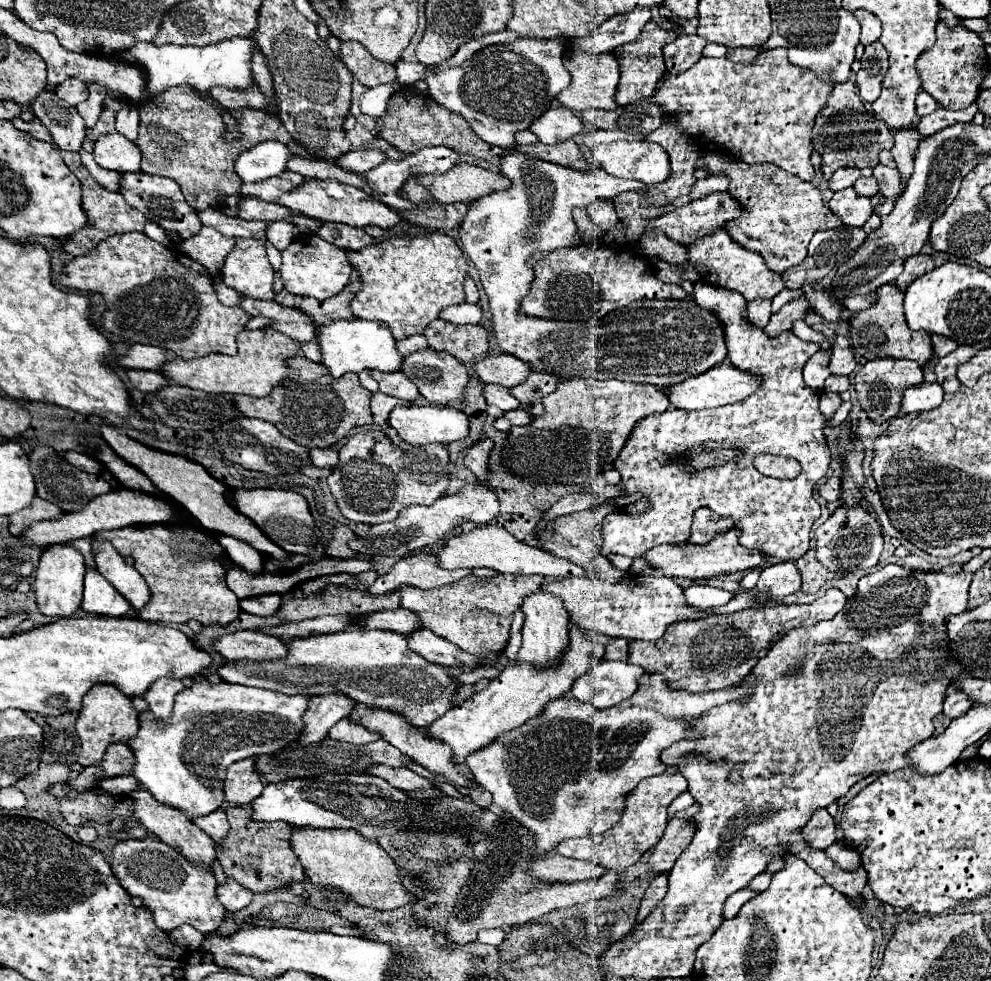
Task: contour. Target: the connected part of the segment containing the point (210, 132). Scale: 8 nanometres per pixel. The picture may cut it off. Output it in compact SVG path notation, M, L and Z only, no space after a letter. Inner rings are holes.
M185 86L167 88L161 96L155 96L151 102L139 104L139 138L137 146L141 150L141 170L147 174L167 176L177 180L189 206L197 210L217 208L223 210L225 198L231 194L241 194L241 178L233 172L235 158L261 142L281 140L283 144L293 144L291 134L285 130L281 120L263 110L231 110L233 118L239 124L239 138L225 140L225 124L221 112L205 104L199 98L199 92Z

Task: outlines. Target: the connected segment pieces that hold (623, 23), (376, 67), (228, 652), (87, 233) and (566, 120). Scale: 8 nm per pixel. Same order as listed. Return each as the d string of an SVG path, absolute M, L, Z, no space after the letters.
M633 8L631 12L611 16L591 36L575 40L575 46L593 54L613 52L617 46L635 40L649 20L651 20L649 8Z
M341 42L339 46L341 52L341 60L347 64L347 68L353 72L353 76L359 80L361 86L379 86L379 84L395 84L397 82L397 74L395 74L395 66L381 62L377 58L373 58L365 46L361 46L359 42Z
M255 630L219 636L213 640L213 648L225 660L269 660L281 658L287 652L287 646L279 638Z
M61 152L61 158L65 160L65 164L71 168L71 172L79 178L81 188L83 188L83 210L87 214L87 226L81 228L79 232L73 232L73 236L69 236L63 242L63 250L71 256L83 256L85 252L89 252L91 248L95 248L103 238L113 236L113 234L125 234L125 232L143 232L145 226L145 216L141 212L137 212L135 208L131 208L125 198L117 192L109 192L107 188L103 188L91 174L89 170L81 164L79 156L73 152Z
M551 108L543 112L529 130L539 138L543 144L557 144L573 138L581 132L581 120L569 108Z

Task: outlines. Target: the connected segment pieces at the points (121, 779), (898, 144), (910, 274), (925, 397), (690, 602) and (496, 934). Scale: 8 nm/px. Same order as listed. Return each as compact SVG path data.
M133 774L129 776L113 776L113 778L103 778L99 782L95 782L95 788L101 788L113 796L117 794L129 794L133 788L137 788L139 782L135 780Z
M913 124L913 126L893 130L893 136L895 136L895 146L891 148L891 152L897 162L897 170L901 172L903 186L905 186L905 182L909 180L909 176L913 172L913 158L915 158L915 150L921 142L921 134L917 132L917 128Z
M917 254L917 256L913 256L913 258L909 258L909 260L905 262L905 270L901 272L901 276L897 278L895 284L897 284L901 290L905 290L905 288L909 286L909 282L913 282L913 280L919 278L919 276L923 276L925 272L931 272L933 268L935 268L935 262L933 262L931 256Z
M923 382L917 388L909 388L909 392L905 392L905 400L903 400L903 414L939 408L943 402L943 396L945 396L945 392L943 392L941 384Z
M691 584L689 588L683 590L683 594L685 594L687 606L695 610L719 608L733 598L733 594L723 588L711 588L711 586L701 586L701 584Z
M485 930L485 932L479 932L479 942L483 944L491 944L491 946L499 946L505 938L505 932L503 930Z

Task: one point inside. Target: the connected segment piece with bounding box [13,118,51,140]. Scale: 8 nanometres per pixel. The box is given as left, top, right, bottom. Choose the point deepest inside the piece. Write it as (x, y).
(35, 128)

